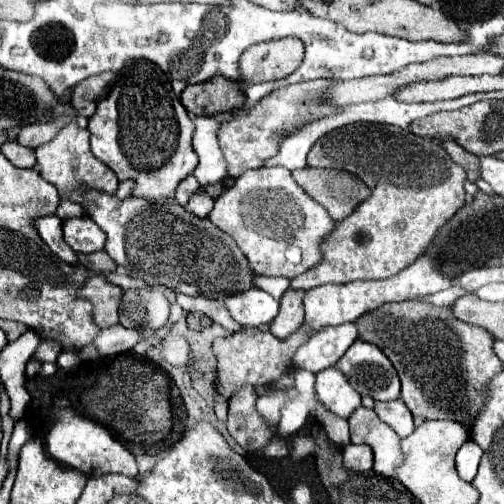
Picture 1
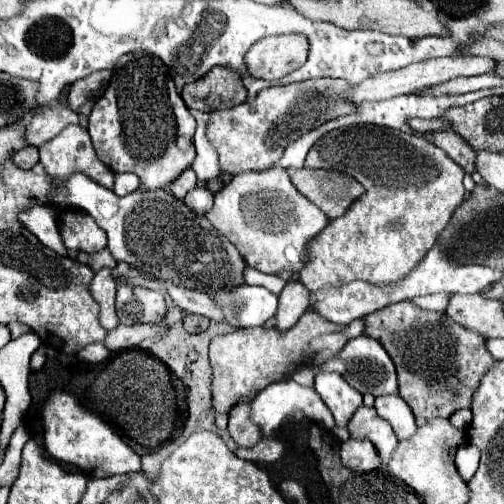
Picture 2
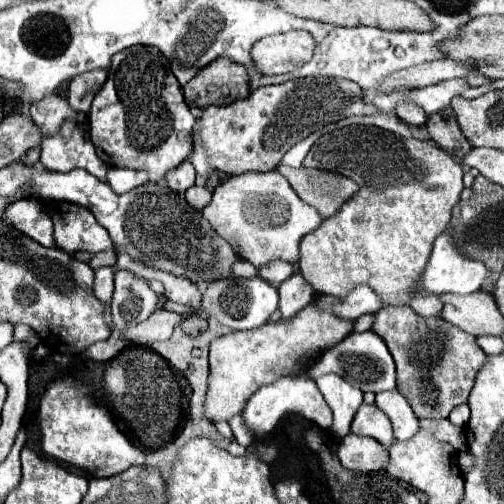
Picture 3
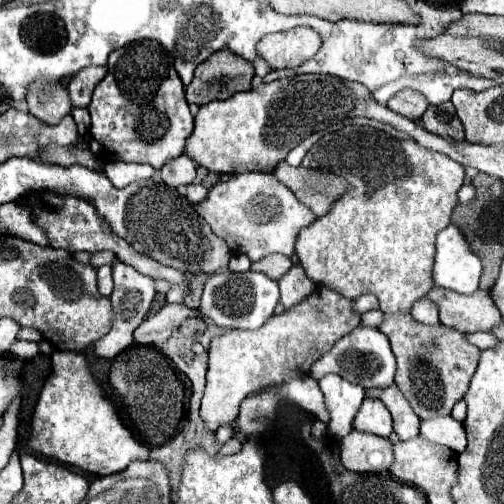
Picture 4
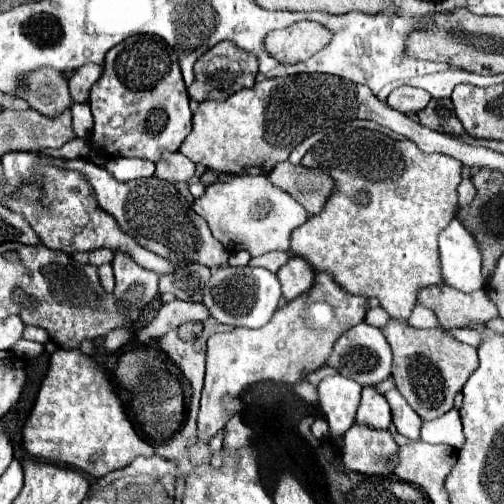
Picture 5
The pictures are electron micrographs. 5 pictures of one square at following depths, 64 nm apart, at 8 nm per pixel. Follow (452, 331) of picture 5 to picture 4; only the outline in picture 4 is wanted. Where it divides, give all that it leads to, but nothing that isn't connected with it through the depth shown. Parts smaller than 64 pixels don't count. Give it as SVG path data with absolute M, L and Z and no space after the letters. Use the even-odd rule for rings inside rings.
M472 332L472 334L464 334L466 340L474 346L478 346L480 350L486 350L486 348L494 348L496 346L496 336L490 334L490 332Z

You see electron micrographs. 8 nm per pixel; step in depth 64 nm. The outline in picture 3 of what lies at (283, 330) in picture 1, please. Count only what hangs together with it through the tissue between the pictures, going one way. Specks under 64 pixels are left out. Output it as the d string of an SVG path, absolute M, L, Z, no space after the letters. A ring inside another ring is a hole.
M300 272L284 280L278 286L278 292L280 292L280 312L284 320L292 318L298 310L302 310L314 300L314 288L304 280L304 276L300 276Z

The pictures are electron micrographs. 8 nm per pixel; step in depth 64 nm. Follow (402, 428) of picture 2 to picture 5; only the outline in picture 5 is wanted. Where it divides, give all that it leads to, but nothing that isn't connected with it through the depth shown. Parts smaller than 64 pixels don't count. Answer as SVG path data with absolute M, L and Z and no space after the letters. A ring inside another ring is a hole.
M392 388L384 394L388 398L388 404L392 408L392 420L394 420L394 426L396 430L402 434L402 436L408 436L408 438L418 438L420 436L420 426L422 426L422 418L410 408L410 404L402 398L402 394Z

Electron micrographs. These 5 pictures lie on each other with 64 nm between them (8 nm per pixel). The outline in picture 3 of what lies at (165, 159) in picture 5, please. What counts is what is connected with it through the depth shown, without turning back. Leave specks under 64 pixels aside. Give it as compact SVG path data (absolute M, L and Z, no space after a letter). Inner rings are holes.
M184 160L184 164L180 164L180 166L172 168L172 172L168 172L166 182L174 192L184 192L194 184L194 178L196 178L196 172L192 168L192 162Z

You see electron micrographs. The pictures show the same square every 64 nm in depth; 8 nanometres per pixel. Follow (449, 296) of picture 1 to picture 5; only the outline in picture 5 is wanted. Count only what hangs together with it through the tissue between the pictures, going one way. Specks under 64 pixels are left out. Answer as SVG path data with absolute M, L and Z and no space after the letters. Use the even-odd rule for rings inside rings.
M416 304L412 316L408 318L408 324L414 326L414 328L436 328L438 326L434 312L424 308L424 306L420 306L420 304Z

